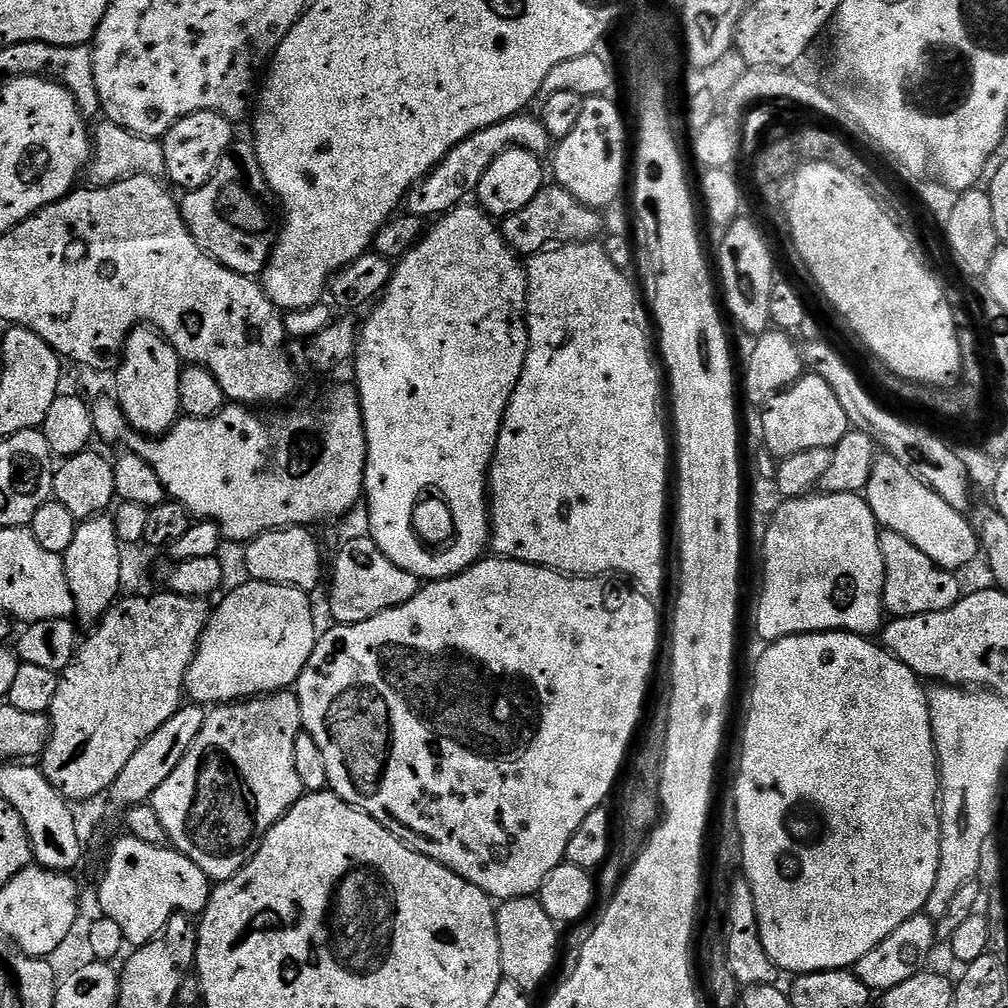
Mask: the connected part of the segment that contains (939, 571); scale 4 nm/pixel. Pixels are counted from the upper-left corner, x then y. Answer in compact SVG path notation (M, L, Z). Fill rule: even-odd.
M881 531L880 545L884 559L884 610L889 617L917 616L950 610L962 595L955 571L939 568L902 534Z

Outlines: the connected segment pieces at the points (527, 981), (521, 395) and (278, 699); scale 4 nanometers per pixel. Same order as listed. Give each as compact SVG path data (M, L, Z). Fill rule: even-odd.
M523 896L505 900L497 907L496 929L504 971L503 979L514 982L529 994L535 993L535 988L551 974L552 967L556 964L556 947L560 944L559 938L556 937L556 921L546 914L539 899Z
M589 242L586 244L566 244L553 247L551 250L537 252L535 256L527 261L526 271L528 273L528 353L522 370L522 378L518 378L518 386L508 403L508 409L504 415L504 421L500 427L500 437L496 443L496 453L492 459L492 468L488 471L488 487L490 489L490 548L497 557L509 560L524 560L527 564L537 564L543 568L552 568L556 572L571 574L576 578L596 578L599 572L625 572L637 580L639 591L649 598L656 595L664 588L664 495L668 492L668 468L670 472L670 436L664 433L664 416L660 413L660 376L662 380L662 368L658 363L657 353L654 351L654 336L648 333L650 328L650 312L640 301L636 288L627 279L625 273L610 262L610 258L604 253L599 243Z
M292 690L274 692L266 696L249 698L243 702L213 707L205 715L202 734L198 734L194 746L190 746L186 758L182 758L182 762L178 762L178 770L174 770L174 774L170 774L170 778L166 778L166 782L162 782L162 786L158 786L158 790L153 794L150 801L152 809L156 811L158 818L162 818L164 835L170 841L171 847L181 852L186 858L193 860L207 874L209 881L228 880L231 876L243 870L262 846L269 830L296 805L301 796L305 795L302 778L298 778L298 769L294 766L294 742L298 742L298 734L301 731L302 710L296 693Z

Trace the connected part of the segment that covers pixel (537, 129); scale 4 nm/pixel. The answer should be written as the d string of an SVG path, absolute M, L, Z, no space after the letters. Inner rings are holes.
M528 115L511 116L494 126L486 126L470 134L470 138L458 142L458 146L454 146L450 154L442 158L442 162L432 173L425 176L423 180L419 180L408 191L407 215L436 218L445 212L451 212L454 208L461 207L467 201L464 199L475 193L478 182L482 182L482 174L490 170L490 162L494 162L494 158L498 158L498 154L502 154L508 148L521 148L537 154L544 154L544 151L547 153L553 147L554 141L549 136L544 123L540 121L539 115Z

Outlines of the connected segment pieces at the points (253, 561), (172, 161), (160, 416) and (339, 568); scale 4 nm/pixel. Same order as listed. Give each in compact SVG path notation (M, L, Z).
M304 526L277 528L274 532L263 532L247 541L244 552L244 568L254 580L270 582L278 586L290 586L309 594L320 584L324 576L324 556L320 544Z
M195 112L170 126L170 130L162 138L166 154L167 179L173 180L183 190L201 188L210 182L210 178L218 170L218 162L234 143L232 137L233 121L216 112Z
M141 326L135 328L128 336L124 344L124 359L120 361L119 368L114 373L116 379L115 399L120 408L124 411L124 417L128 419L129 425L137 433L149 438L159 438L168 432L174 425L180 411L180 374L182 371L182 361L180 355L172 349L172 345L151 326Z
M363 535L346 541L336 556L336 577L332 580L332 593L328 596L328 612L336 624L366 622L386 610L410 602L422 587L414 574L402 570L402 566L394 566L394 562L378 550L371 535Z

